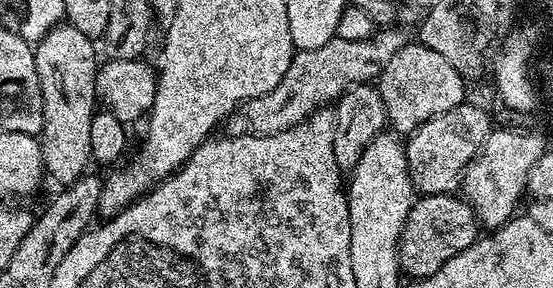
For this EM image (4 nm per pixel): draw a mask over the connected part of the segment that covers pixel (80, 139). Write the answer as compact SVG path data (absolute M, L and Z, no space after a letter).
M69 22L58 24L44 38L38 41L34 48L34 61L36 62L36 74L40 78L42 87L42 131L40 143L42 146L42 167L45 175L50 176L58 183L58 186L75 184L81 176L87 175L89 164L92 164L90 143L92 142L92 118L96 111L96 78L100 67L99 49L94 49L95 41L85 36L78 27Z

